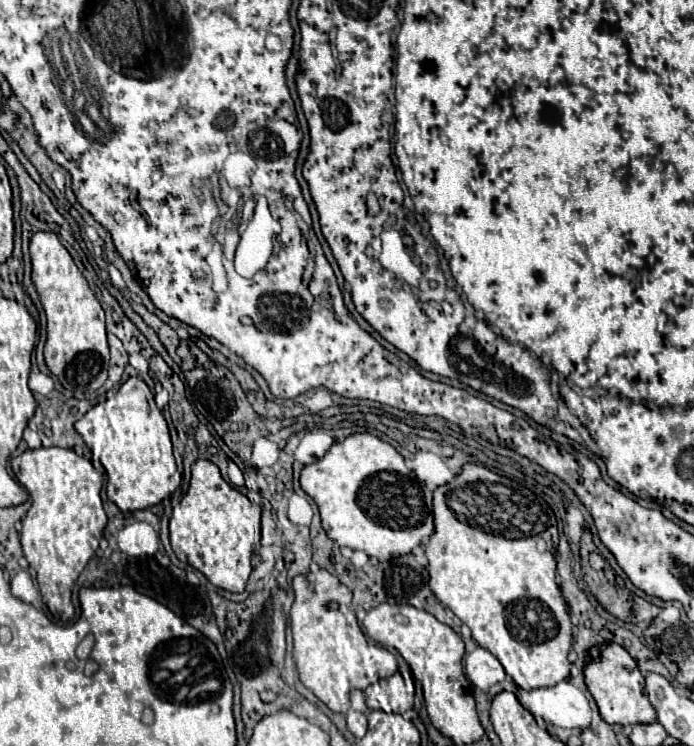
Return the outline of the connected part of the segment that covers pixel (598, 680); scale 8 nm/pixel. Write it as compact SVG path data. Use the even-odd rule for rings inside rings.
M611 642L611 644L603 644L599 648L591 650L591 664L585 666L585 682L589 692L593 694L601 718L607 724L653 724L655 722L655 708L651 706L647 692L643 688L643 674L637 666L637 662L629 656L629 652Z

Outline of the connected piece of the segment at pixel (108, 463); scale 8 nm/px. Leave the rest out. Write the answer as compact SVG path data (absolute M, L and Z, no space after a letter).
M129 378L125 384L121 384L121 388L117 390L115 396L93 406L81 420L75 422L75 430L83 436L85 444L91 448L91 452L95 456L99 456L99 460L107 472L107 496L123 512L145 510L149 506L155 506L179 488L182 475L175 466L167 422L165 422L161 410L155 406L153 392L149 390L149 386L141 378Z

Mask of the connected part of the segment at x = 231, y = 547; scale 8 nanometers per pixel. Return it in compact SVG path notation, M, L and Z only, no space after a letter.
M197 460L191 466L191 484L180 505L169 521L171 548L177 558L197 568L213 586L243 592L252 571L251 556L260 546L261 507L225 482L209 460Z

